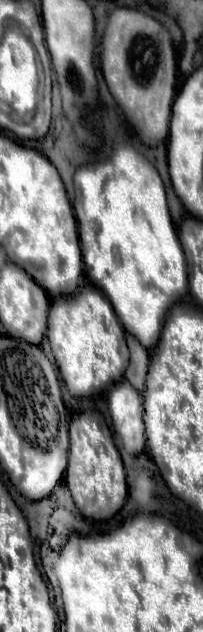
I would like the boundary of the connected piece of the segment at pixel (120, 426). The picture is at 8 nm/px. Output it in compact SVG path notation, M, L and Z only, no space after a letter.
M120 381L108 391L108 407L114 431L122 437L126 451L132 455L144 451L144 397L130 383Z

